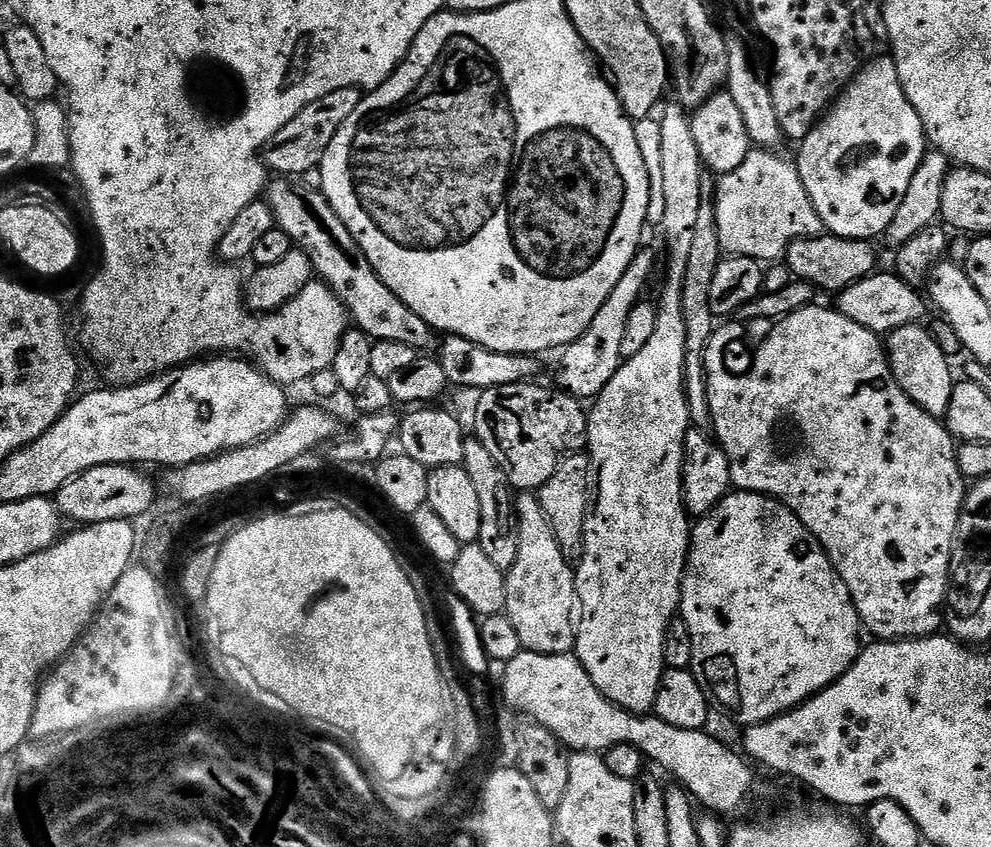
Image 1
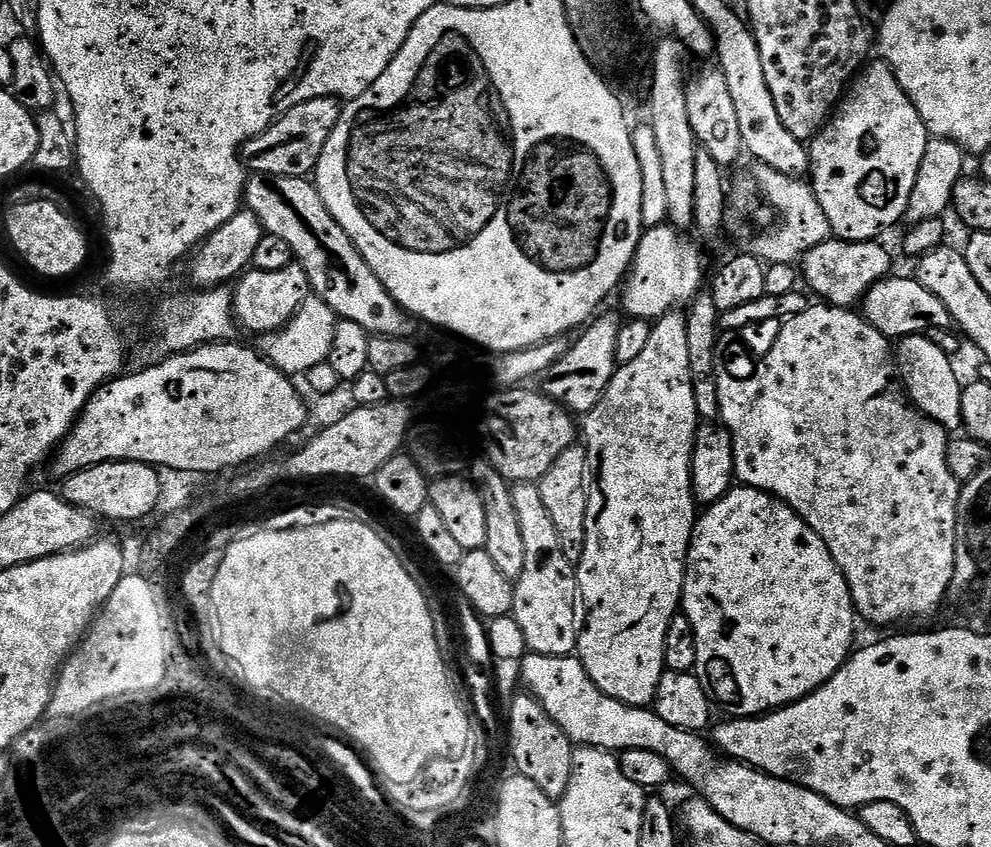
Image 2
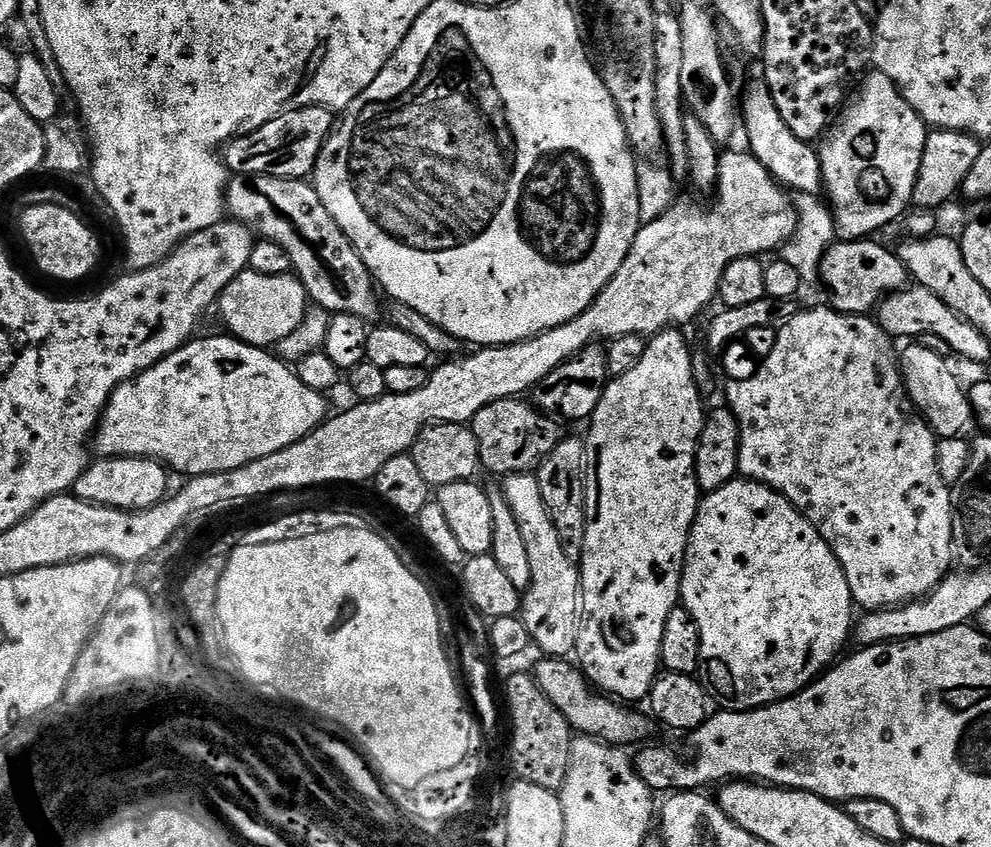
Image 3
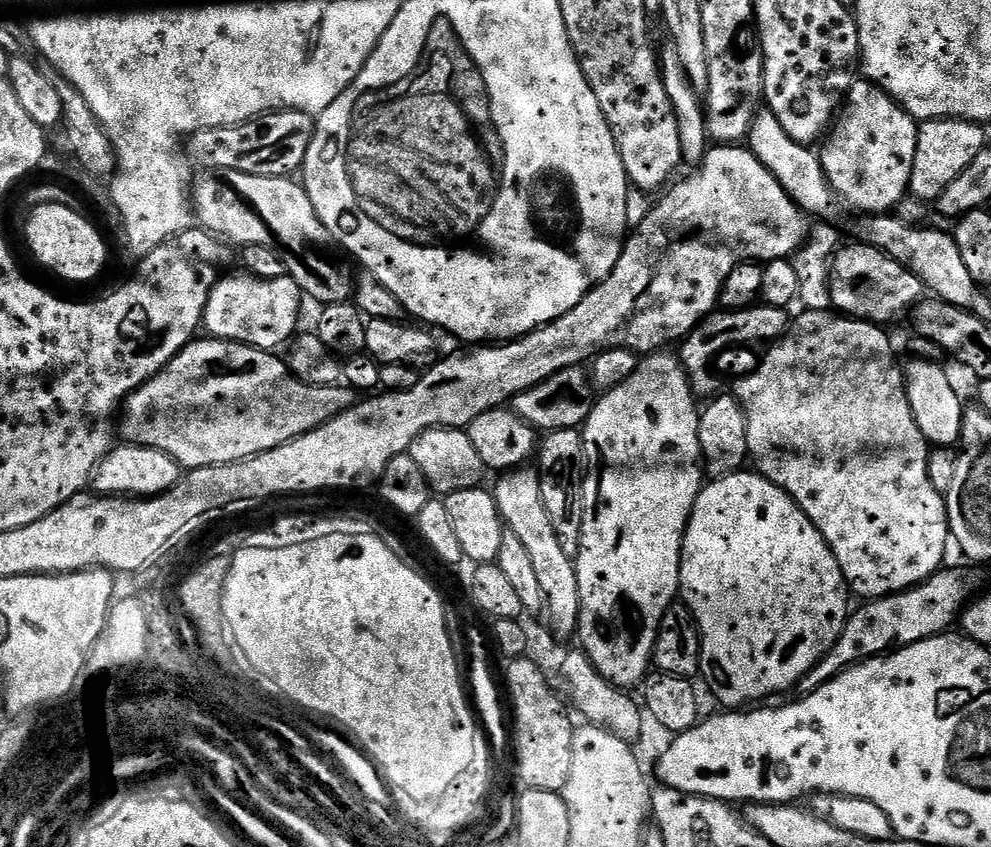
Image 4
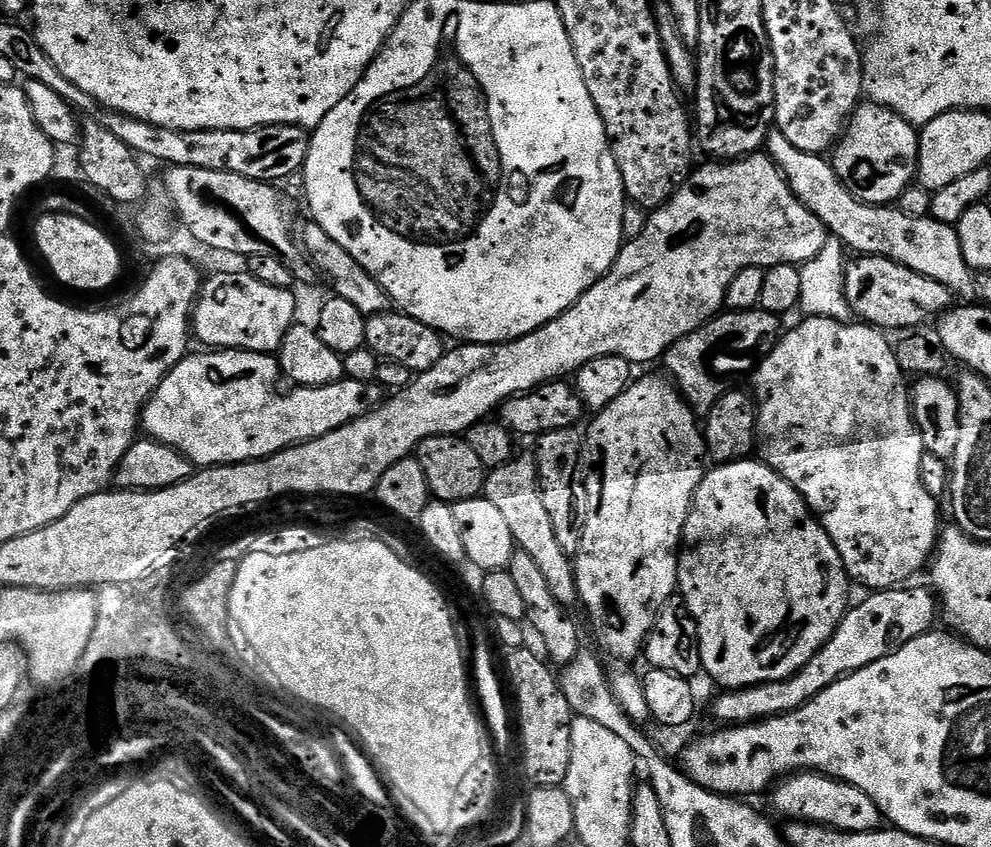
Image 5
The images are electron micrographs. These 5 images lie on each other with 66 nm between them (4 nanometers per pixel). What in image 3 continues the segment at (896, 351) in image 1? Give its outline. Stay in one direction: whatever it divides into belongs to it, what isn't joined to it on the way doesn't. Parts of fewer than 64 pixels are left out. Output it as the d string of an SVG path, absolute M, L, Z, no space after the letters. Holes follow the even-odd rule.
M912 342L905 352L898 356L900 376L904 379L904 389L912 399L912 405L924 417L937 437L959 436L964 427L973 423L972 405L968 403L965 385L960 385L958 377L945 357L934 354L934 350L926 350L923 342Z

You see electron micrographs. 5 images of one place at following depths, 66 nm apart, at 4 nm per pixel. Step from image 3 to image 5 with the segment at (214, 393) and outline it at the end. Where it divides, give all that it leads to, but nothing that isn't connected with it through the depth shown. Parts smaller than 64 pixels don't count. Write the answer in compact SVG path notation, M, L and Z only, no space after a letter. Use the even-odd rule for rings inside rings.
M200 350L197 356L192 355L193 354L185 355L184 359L179 360L179 362L168 371L166 378L162 378L158 390L154 390L154 394L144 406L142 413L142 432L147 439L157 440L160 444L165 444L166 446L176 449L176 451L182 453L193 466L200 470L218 468L221 464L247 464L249 460L264 460L276 452L284 452L287 448L293 448L296 444L304 444L307 440L322 438L326 434L330 434L334 430L338 430L342 426L354 422L358 418L367 416L369 412L379 408L382 403L382 389L379 384L375 382L358 382L357 380L349 380L347 378L339 380L337 384L327 384L326 386L318 386L317 388L292 386L289 387L289 392L283 392L283 390L280 389L282 373L279 359L277 359L275 355L267 352Z

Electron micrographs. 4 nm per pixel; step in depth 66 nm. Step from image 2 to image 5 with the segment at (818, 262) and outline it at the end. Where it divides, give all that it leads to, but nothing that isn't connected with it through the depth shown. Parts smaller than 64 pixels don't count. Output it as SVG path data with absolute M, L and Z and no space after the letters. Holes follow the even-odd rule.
M860 256L853 259L846 270L845 288L846 302L852 308L853 317L881 330L889 330L888 328L919 329L916 328L919 324L924 324L927 320L929 322L935 321L954 304L952 292L942 286L940 282L934 282L922 274L914 274L914 270L881 256Z

